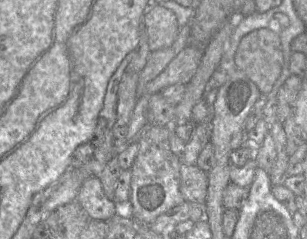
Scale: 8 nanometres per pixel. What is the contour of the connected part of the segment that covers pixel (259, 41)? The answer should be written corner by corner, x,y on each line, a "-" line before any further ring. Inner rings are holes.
268,28
249,32
235,51
234,63
238,70
243,71
257,85
262,94
269,94
282,72
283,52
279,35

